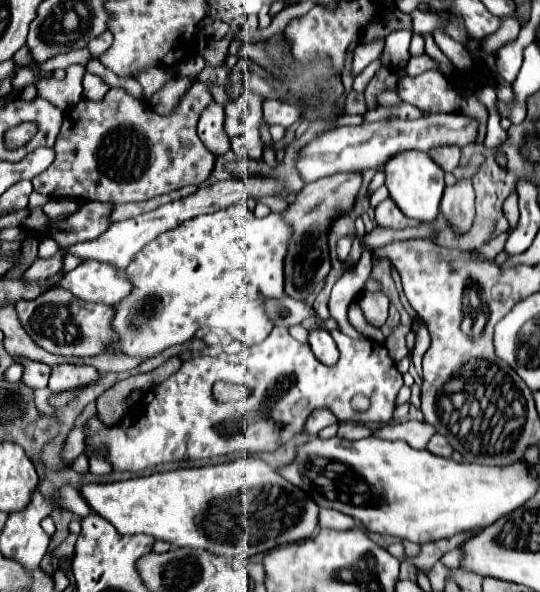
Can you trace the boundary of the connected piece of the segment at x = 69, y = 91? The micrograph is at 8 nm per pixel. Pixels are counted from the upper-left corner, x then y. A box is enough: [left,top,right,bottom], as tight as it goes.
[35,64,85,112]

